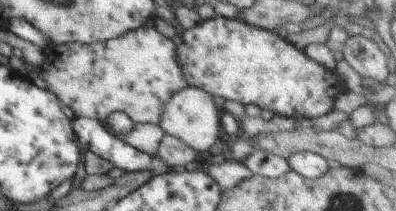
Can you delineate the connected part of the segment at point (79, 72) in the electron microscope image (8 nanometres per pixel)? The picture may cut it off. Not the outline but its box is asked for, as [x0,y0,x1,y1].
[36,23,189,125]

